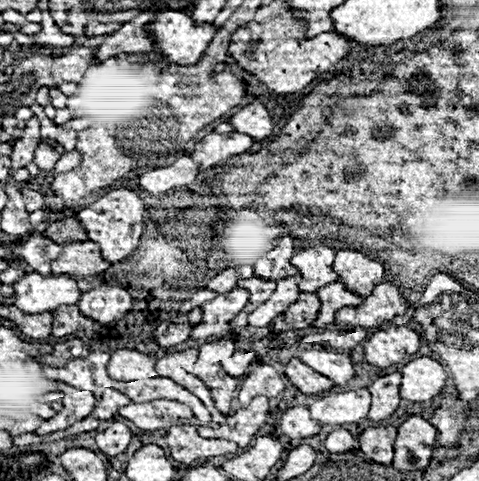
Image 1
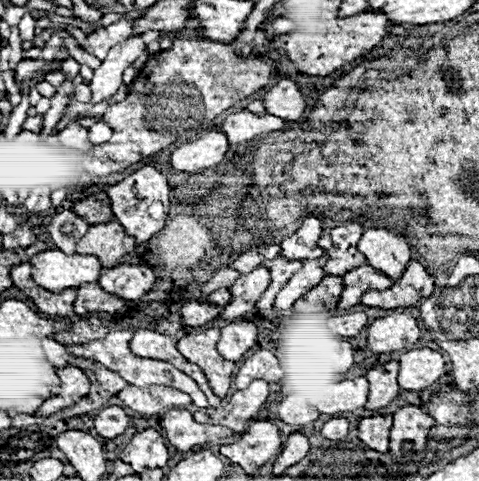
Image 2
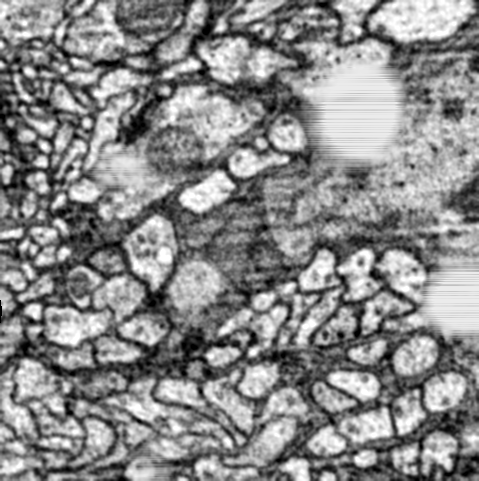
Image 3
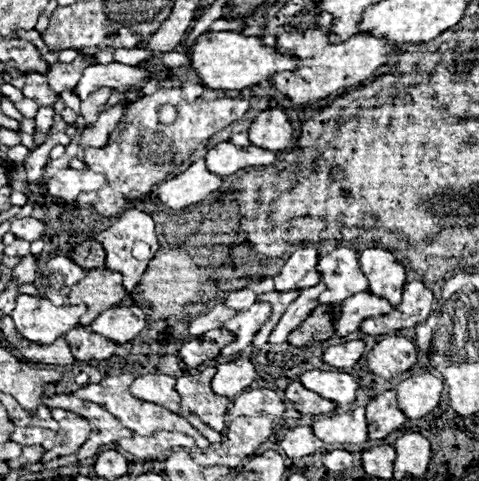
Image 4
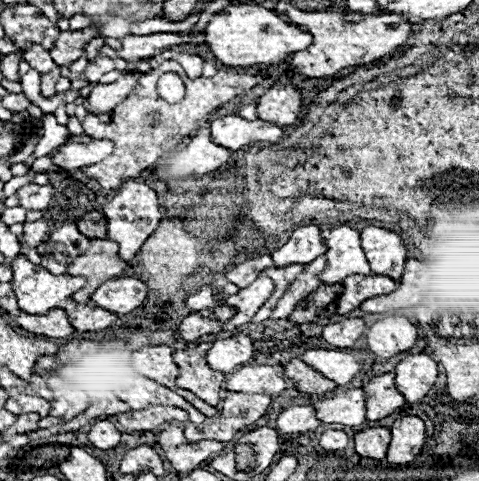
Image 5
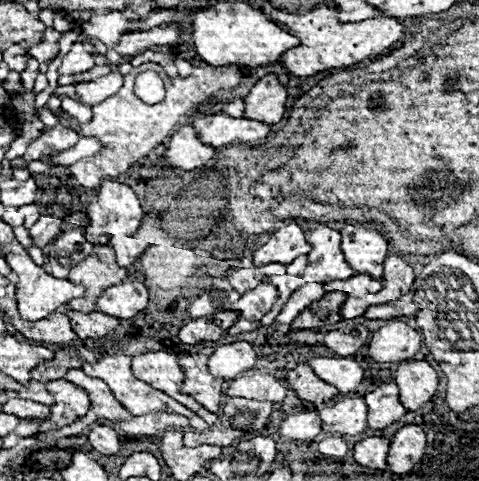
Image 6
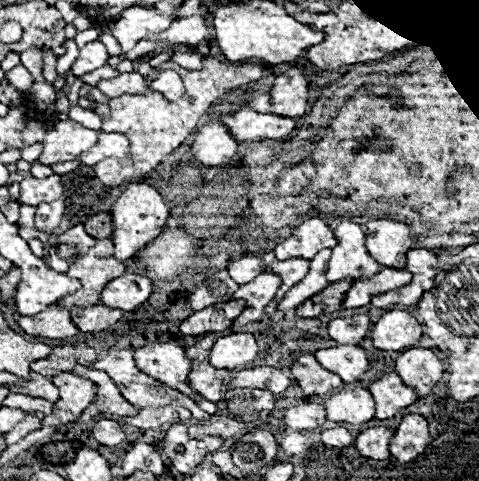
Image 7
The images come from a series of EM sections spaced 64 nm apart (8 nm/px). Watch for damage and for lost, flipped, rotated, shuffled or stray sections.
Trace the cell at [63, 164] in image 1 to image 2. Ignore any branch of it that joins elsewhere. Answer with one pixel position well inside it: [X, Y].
[99, 133]

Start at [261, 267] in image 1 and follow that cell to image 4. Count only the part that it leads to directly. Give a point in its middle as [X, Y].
[301, 273]

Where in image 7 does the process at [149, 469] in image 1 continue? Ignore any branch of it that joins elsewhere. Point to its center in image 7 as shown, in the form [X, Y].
[145, 458]

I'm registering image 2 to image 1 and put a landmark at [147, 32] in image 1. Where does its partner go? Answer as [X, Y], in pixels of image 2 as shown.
[176, 13]

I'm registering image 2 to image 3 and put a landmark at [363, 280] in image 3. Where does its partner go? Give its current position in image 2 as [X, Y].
[350, 249]

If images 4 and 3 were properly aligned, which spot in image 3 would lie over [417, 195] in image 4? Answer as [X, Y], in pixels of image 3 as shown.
[438, 190]

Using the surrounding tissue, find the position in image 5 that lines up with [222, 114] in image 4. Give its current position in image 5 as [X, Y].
[228, 90]

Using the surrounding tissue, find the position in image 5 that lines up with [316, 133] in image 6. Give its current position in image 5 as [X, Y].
[336, 130]

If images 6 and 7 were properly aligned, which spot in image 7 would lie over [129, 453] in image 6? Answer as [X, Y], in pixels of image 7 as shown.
[131, 447]

